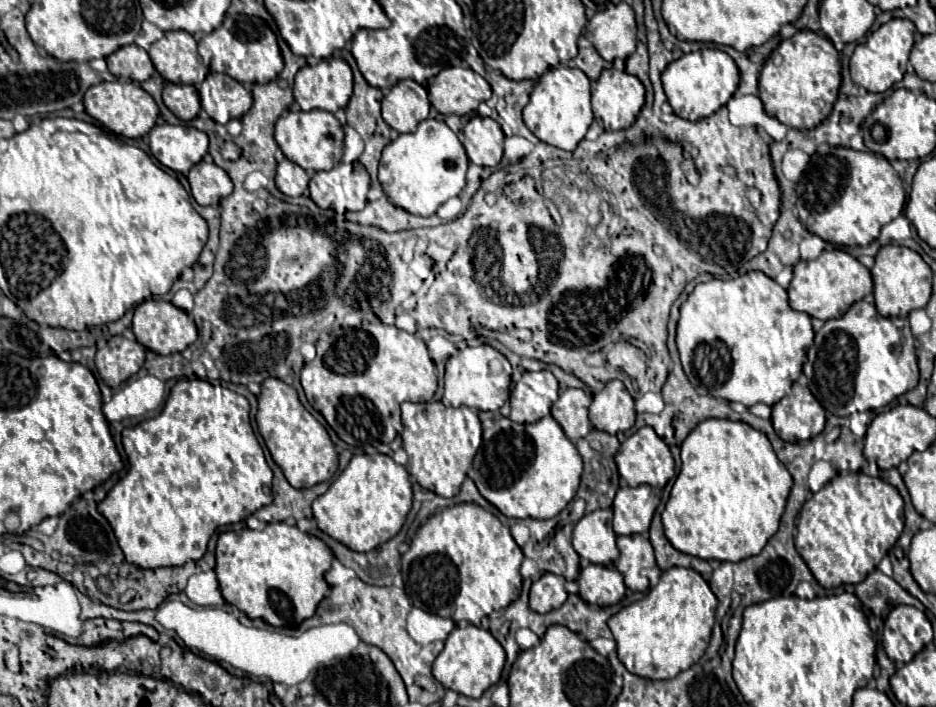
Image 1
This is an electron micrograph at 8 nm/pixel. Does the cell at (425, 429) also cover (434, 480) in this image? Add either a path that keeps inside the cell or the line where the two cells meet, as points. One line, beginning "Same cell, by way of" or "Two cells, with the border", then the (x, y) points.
Same cell, by way of (429, 454)

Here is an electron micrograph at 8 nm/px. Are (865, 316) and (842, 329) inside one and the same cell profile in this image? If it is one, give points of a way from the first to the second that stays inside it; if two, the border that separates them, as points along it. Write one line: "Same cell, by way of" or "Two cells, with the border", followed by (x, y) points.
Same cell, by way of (852, 320)

